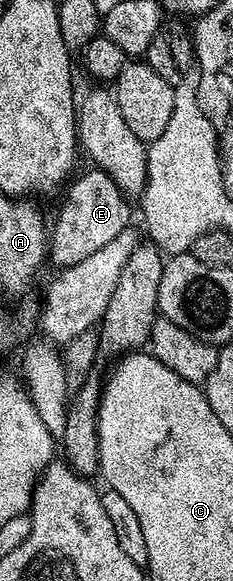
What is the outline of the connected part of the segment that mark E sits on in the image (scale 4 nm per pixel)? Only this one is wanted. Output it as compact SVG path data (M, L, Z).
M96 167L89 169L88 173L81 174L79 178L76 176L66 186L67 194L63 197L59 218L56 219L55 225L53 221L53 228L49 233L49 261L50 264L55 264L55 267L81 263L81 259L93 255L93 251L99 250L100 247L106 247L132 224L131 209L127 206L128 198L117 183L105 170Z

